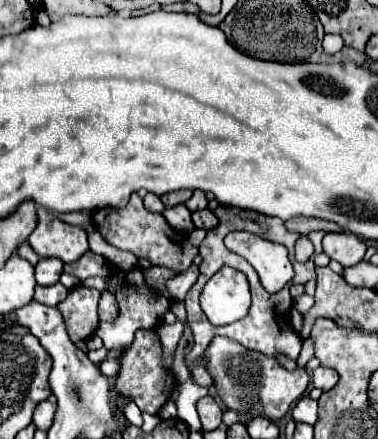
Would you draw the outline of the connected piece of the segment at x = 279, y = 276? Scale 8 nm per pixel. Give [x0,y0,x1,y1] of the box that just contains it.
[224,231,295,293]

